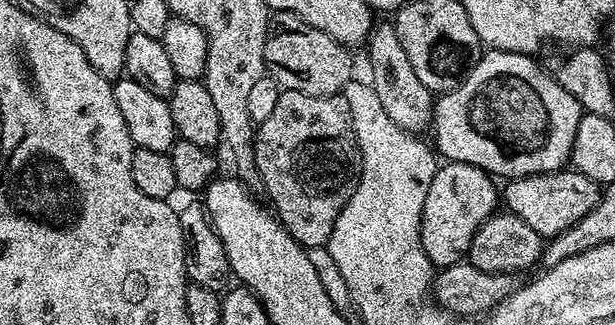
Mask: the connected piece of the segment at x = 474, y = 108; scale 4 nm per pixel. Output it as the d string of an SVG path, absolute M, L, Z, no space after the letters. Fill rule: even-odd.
M489 49L482 52L460 85L456 85L450 93L442 93L436 98L431 126L432 144L446 162L473 164L497 179L555 173L570 164L575 131L579 131L583 116L581 104L575 95L559 85L552 72L544 73L533 60L528 53Z

